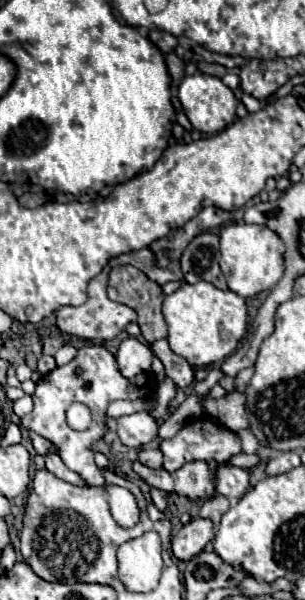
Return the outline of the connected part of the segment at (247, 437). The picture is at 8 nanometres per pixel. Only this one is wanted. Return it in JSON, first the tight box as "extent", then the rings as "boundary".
{"extent":[239,429,259,453],"boundary":[[[241,429],[239,437],[241,437],[241,447],[243,447],[245,453],[255,453],[257,451],[259,441],[253,437],[253,433],[249,429]]]}

